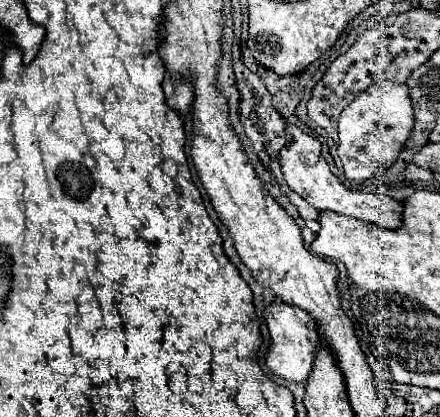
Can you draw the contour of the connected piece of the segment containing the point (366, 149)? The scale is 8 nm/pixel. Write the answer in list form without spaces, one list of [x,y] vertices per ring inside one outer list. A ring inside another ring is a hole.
[[[386,80],[375,82],[362,91],[342,113],[338,121],[338,157],[344,165],[348,179],[362,181],[379,175],[380,169],[390,167],[410,137],[414,127],[414,111],[405,83]]]

